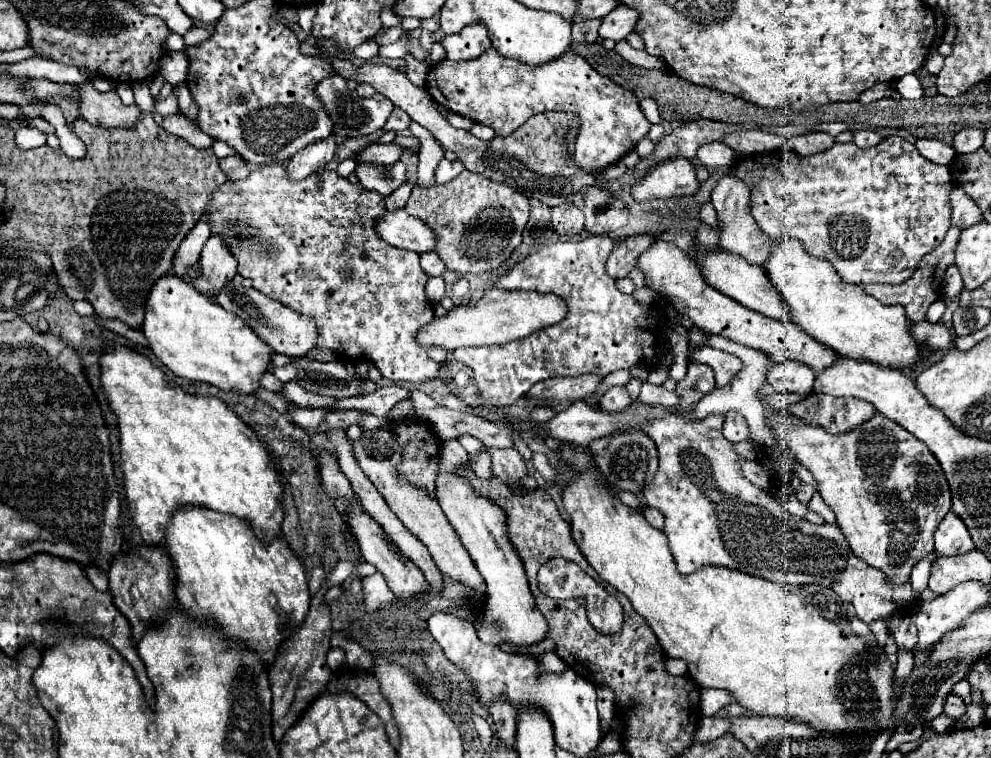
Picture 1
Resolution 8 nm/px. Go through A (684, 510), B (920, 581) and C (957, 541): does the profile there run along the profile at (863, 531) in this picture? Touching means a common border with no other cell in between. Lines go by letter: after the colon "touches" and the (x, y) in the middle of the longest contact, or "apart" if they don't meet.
A: touches (865, 561)
B: touches (924, 557)
C: touches (936, 529)

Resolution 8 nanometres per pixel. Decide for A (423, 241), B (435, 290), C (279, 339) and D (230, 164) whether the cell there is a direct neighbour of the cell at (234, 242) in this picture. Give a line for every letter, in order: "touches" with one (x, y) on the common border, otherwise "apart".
A: touches (387, 242)
B: touches (425, 292)
C: touches (291, 309)
D: touches (241, 179)

